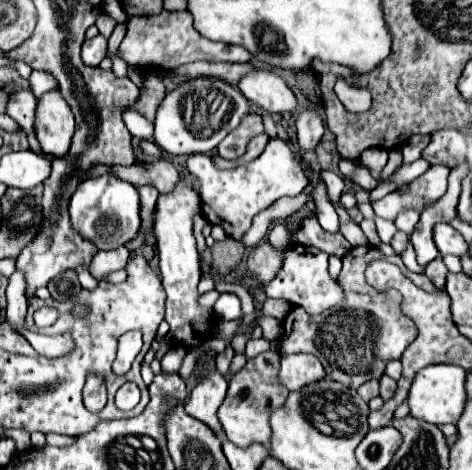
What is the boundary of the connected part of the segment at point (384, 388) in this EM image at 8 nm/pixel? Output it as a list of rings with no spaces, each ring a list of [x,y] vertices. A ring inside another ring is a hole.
[[[382,376],[380,378],[380,396],[384,398],[384,400],[388,400],[388,398],[392,398],[394,396],[394,392],[396,392],[396,380],[392,380],[390,376]]]

